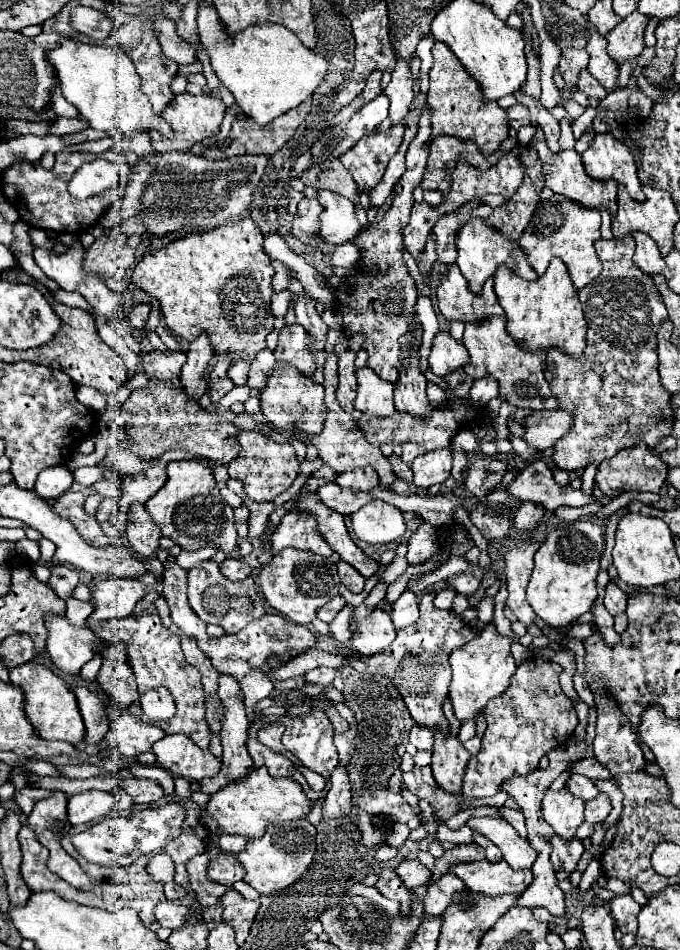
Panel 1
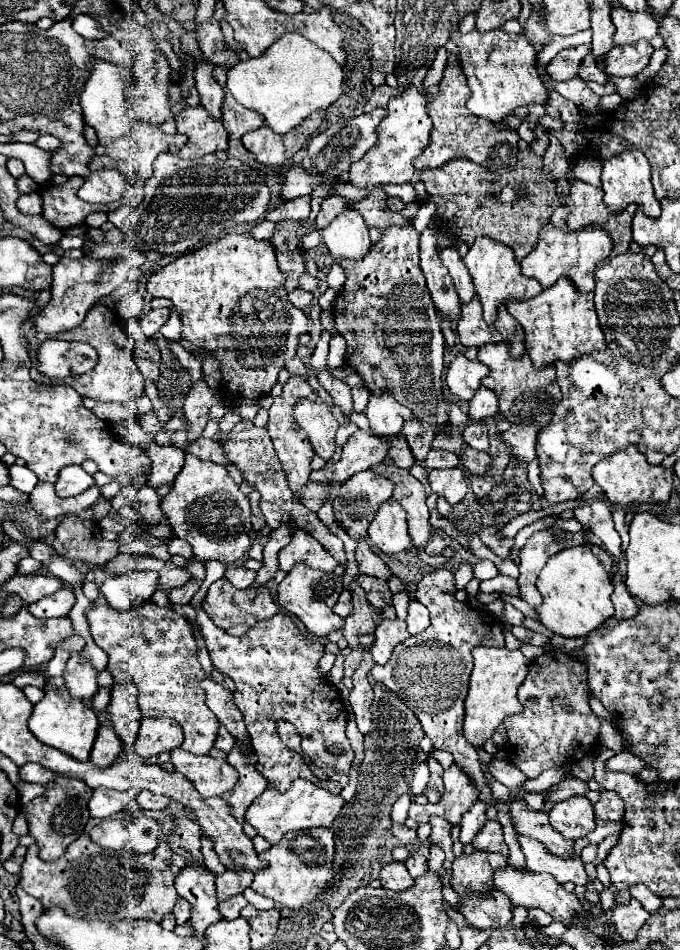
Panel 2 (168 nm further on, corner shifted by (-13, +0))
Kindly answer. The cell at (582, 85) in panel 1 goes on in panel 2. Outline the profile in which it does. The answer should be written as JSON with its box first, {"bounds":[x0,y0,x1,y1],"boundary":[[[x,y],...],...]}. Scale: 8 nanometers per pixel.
{"bounds":[579,53,607,85],"boundary":[[[589,53],[589,55],[583,59],[583,63],[579,65],[579,77],[585,79],[585,81],[601,83],[601,85],[607,83],[607,75],[597,67],[597,61],[595,61],[595,57],[593,57],[591,53]]]}

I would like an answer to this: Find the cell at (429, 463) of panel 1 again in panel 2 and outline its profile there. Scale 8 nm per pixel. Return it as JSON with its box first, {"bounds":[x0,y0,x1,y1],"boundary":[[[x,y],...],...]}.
{"bounds":[429,467,467,505],"boundary":[[[461,467],[455,469],[431,469],[429,471],[429,485],[433,493],[447,499],[449,505],[457,505],[463,501],[467,493],[467,479]]]}

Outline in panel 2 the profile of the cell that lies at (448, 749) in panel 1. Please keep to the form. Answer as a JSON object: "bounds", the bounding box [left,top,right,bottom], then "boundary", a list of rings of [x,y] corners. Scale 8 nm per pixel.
{"bounds":[408,763,479,827],"boundary":[[[455,763],[451,765],[449,771],[445,771],[443,785],[445,785],[445,791],[437,805],[427,803],[422,806],[412,802],[408,817],[417,823],[427,823],[431,815],[439,815],[439,817],[447,819],[447,823],[451,827],[459,825],[463,813],[469,811],[469,807],[477,801],[479,791],[475,789],[475,785],[471,785],[471,779],[463,771],[459,771],[459,767]]]}

